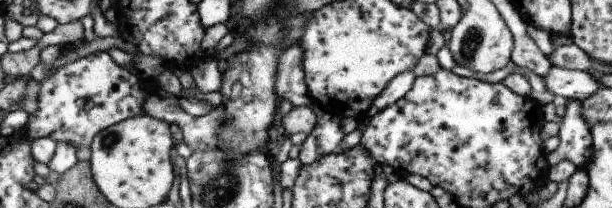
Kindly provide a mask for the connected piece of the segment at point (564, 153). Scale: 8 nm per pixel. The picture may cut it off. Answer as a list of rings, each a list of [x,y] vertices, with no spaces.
[[[567,98],[566,113],[560,125],[559,146],[548,154],[551,166],[563,160],[571,160],[578,169],[590,162],[593,152],[591,127],[581,114],[581,101]]]

